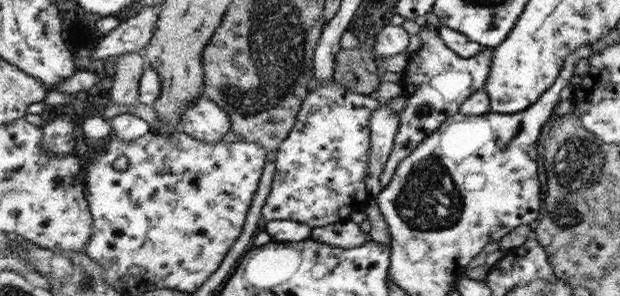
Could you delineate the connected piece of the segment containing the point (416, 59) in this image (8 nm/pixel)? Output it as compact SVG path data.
M421 27L419 33L423 36L424 43L408 60L403 72L404 95L407 97L405 108L401 111L399 128L394 140L393 150L386 160L381 173L380 185L386 187L398 164L412 153L412 150L436 131L444 120L459 113L459 107L475 91L485 87L485 81L490 73L494 47L483 46L480 54L470 57L456 55L439 36L439 27Z

